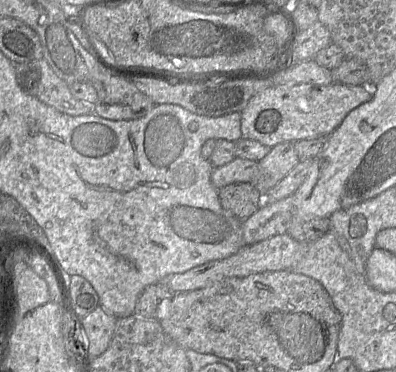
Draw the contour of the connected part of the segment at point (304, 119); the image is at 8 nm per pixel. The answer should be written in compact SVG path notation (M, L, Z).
M337 82L330 85L314 83L279 85L264 89L255 94L249 100L247 106L240 112L242 138L257 140L271 148L283 142L328 137L341 125L350 111L370 101L374 93L375 86L374 88L368 88L366 84L349 86Z

